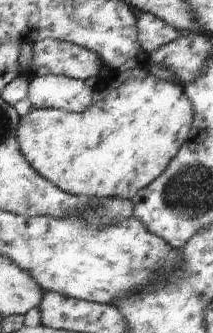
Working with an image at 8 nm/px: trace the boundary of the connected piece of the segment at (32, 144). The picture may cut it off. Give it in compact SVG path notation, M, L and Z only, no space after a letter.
M147 66L122 71L119 73L111 72L109 75L99 78L99 82L94 87L93 105L83 113L71 113L62 109L37 109L32 108L28 114L19 117L18 128L16 129L16 140L27 163L46 180L49 180L54 186L71 195L87 197L110 197L131 201L139 191L144 190L165 172L173 159L177 157L181 146L189 139L190 129L194 122L193 105L184 92L184 88L177 83L163 81L152 76L148 72Z

